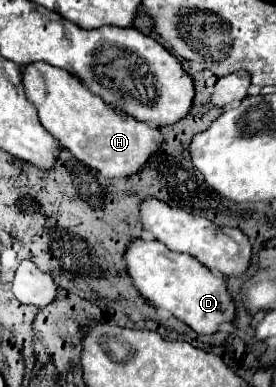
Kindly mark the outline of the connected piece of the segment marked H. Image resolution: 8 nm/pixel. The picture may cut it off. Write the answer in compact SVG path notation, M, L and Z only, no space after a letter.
M32 63L22 69L22 81L28 99L38 109L42 127L50 131L76 159L108 179L136 175L164 143L160 129L140 123L124 111L112 109L64 69L48 63Z

